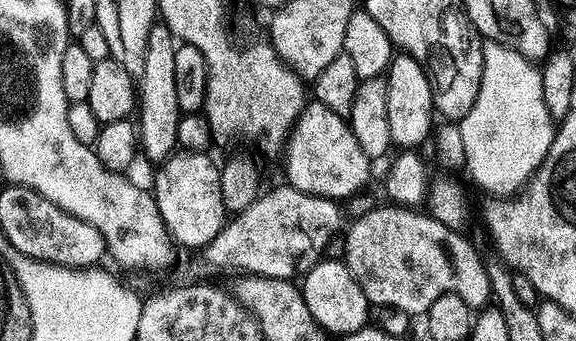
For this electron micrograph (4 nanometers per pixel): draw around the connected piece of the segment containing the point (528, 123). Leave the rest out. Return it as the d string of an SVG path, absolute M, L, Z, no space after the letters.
M483 40L480 91L476 95L476 103L472 103L472 111L464 115L460 128L466 160L464 169L470 172L471 179L490 193L488 195L500 199L518 193L548 155L556 132L556 123L548 115L548 107L544 107L544 87L539 66L512 47L502 45L499 41Z

